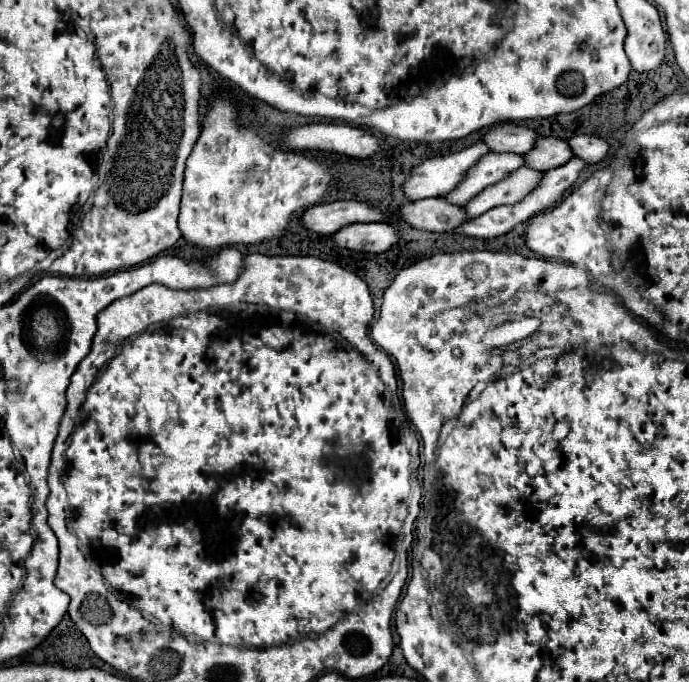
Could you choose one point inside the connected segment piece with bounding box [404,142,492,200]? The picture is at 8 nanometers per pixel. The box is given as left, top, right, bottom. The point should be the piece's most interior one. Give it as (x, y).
(438, 176)

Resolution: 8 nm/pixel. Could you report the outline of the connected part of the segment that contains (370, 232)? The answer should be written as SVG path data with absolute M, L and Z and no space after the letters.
M384 222L372 224L350 224L334 234L334 240L342 248L362 252L386 252L398 242L398 228Z

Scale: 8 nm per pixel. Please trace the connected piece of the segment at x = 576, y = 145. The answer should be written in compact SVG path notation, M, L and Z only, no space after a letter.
M574 136L570 138L570 148L578 158L584 158L590 164L596 164L608 156L610 144L598 136Z

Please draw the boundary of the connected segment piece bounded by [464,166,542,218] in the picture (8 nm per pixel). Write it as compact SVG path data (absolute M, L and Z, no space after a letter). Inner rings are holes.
M522 166L516 170L516 174L510 174L504 182L498 182L496 186L490 186L482 194L478 194L478 198L472 198L464 206L464 210L470 214L470 218L476 218L488 212L490 208L512 206L516 202L522 202L528 194L532 194L532 190L536 190L540 182L542 172Z

